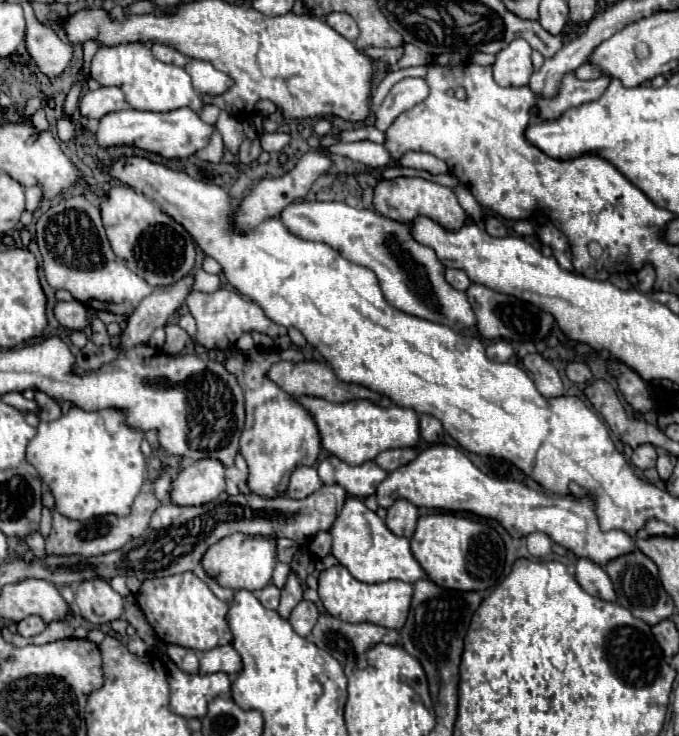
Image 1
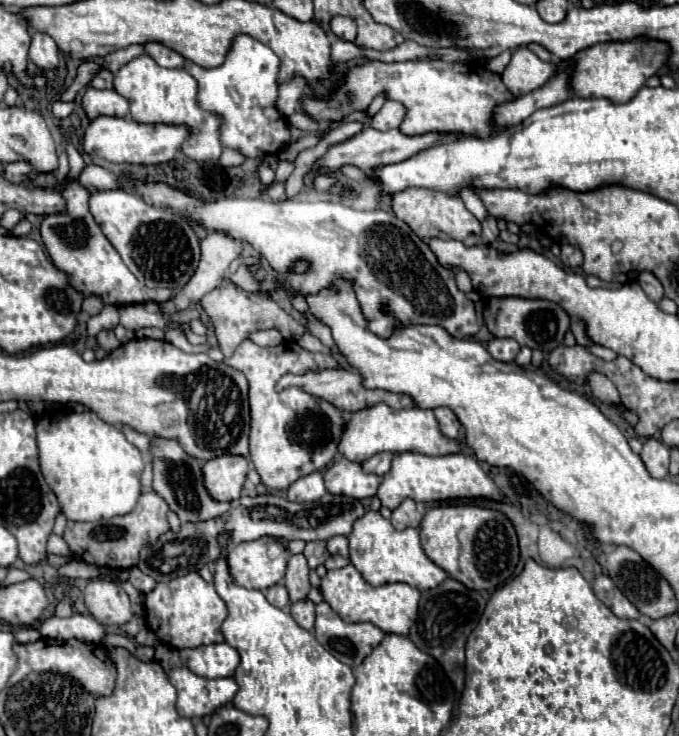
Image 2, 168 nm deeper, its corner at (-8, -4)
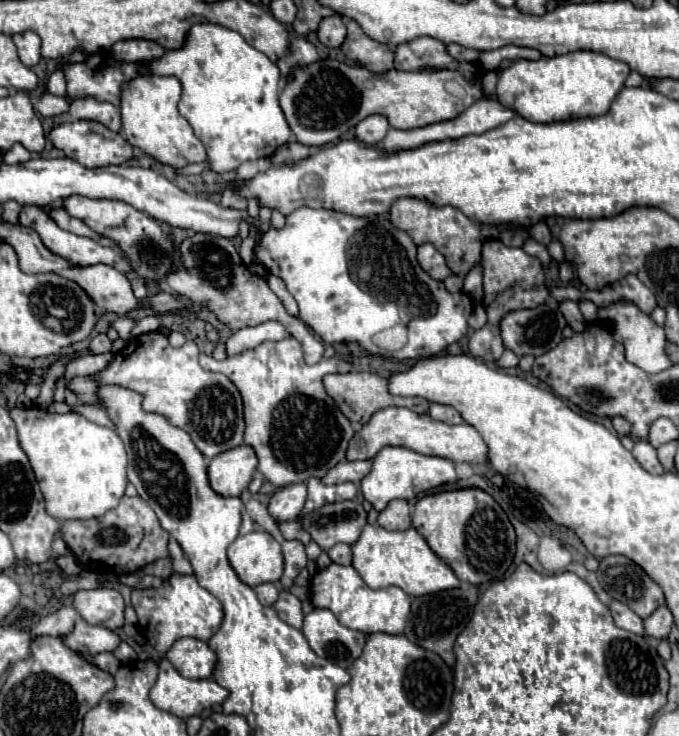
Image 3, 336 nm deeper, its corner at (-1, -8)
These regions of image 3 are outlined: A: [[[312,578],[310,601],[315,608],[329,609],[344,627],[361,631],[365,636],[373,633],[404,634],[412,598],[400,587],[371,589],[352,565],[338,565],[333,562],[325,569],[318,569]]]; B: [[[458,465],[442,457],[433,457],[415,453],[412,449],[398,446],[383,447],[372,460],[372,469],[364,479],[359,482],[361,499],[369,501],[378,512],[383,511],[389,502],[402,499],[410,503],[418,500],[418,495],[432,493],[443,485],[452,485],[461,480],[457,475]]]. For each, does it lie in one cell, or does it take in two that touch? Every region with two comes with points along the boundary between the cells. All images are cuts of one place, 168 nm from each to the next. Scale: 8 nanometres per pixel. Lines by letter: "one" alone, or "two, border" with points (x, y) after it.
A: one
B: one

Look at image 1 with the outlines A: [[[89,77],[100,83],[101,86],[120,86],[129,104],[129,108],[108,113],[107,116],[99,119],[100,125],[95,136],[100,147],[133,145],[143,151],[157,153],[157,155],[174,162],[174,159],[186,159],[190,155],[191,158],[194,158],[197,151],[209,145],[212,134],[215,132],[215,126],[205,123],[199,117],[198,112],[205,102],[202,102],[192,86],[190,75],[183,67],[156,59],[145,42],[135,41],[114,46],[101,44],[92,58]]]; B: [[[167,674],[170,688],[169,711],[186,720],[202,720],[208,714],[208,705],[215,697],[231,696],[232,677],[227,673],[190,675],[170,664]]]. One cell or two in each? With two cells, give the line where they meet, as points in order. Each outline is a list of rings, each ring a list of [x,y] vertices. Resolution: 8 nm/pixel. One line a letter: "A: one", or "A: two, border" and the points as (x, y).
A: two, border (129, 108), (166, 111), (179, 106), (189, 106), (197, 112)
B: one

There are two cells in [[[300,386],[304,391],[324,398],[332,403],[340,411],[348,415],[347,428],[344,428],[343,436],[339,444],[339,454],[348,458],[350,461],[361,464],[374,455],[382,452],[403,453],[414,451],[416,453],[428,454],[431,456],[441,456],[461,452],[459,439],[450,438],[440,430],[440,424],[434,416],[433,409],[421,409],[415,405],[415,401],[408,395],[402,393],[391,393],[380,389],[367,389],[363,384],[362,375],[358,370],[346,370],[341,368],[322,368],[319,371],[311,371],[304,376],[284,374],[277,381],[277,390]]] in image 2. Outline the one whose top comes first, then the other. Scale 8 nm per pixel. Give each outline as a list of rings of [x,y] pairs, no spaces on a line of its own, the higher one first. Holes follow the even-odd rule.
[[[322,368],[319,371],[308,372],[304,376],[288,373],[284,374],[277,381],[276,388],[277,390],[284,390],[295,386],[300,386],[301,389],[312,395],[316,395],[316,397],[326,399],[326,401],[336,406],[337,409],[345,412],[346,415],[360,412],[361,409],[371,408],[373,405],[379,403],[386,403],[386,405],[393,407],[393,409],[409,408],[415,404],[415,401],[411,397],[402,393],[391,393],[390,391],[380,389],[367,389],[367,386],[363,384],[362,375],[360,375],[358,370]]]
[[[379,403],[348,415],[347,428],[344,428],[339,444],[339,454],[361,464],[382,452],[396,454],[414,451],[431,456],[459,453],[460,444],[459,439],[450,438],[442,433],[433,409],[421,409],[415,404],[409,408],[393,409],[386,403]]]

